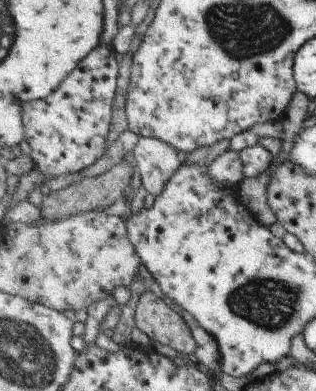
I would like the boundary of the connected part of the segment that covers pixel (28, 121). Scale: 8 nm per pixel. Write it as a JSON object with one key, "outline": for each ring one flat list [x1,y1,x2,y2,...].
{"outline":[[99,45,47,99,33,100,25,105,23,116,26,140,32,148,30,157,35,167,48,176,47,179,77,173,105,155,111,141,109,129,113,121,113,104,116,100,119,76,119,63,113,49,110,45]]}

